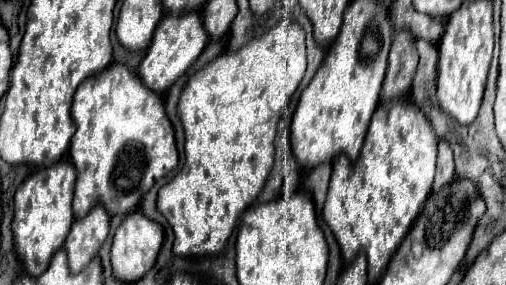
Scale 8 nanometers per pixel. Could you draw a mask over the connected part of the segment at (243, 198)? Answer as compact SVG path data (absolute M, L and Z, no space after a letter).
M281 20L273 30L263 34L239 52L225 52L203 70L195 72L185 84L177 110L185 130L185 166L181 172L161 186L157 210L173 228L173 252L177 256L191 254L223 254L227 240L237 224L239 214L257 198L273 166L275 134L281 112L287 108L291 94L297 90L307 68L305 32L299 24Z

